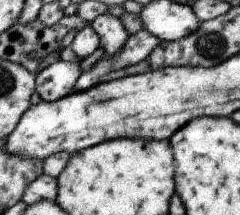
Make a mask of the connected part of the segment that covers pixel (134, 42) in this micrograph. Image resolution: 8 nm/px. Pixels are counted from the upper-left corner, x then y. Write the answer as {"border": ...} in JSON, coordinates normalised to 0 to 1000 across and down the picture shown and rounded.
{"border":[[[600,130],[538,163],[517,214],[483,256],[467,265],[433,260],[433,270],[400,284],[350,344],[329,344],[308,400],[300,400],[304,428],[371,414],[400,395],[400,372],[417,353],[608,274],[663,205],[663,177],[650,177]]]}

